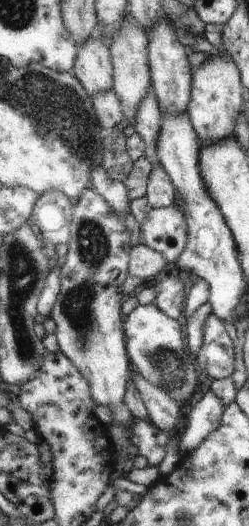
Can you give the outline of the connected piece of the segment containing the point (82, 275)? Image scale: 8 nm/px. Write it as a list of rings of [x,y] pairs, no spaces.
[[[94,188],[85,189],[81,193],[79,203],[74,204],[74,218],[72,221],[72,239],[68,243],[64,266],[61,268],[61,293],[57,297],[50,317],[56,323],[56,337],[59,351],[65,353],[77,369],[84,374],[89,381],[93,393],[93,399],[97,405],[111,409],[112,420],[107,426],[111,438],[116,442],[118,457],[121,456],[121,467],[123,473],[129,473],[133,469],[133,459],[129,455],[123,455],[125,449],[131,447],[129,439],[129,427],[133,425],[133,412],[125,403],[125,394],[128,392],[128,383],[131,371],[131,358],[128,354],[128,345],[125,341],[124,315],[121,310],[125,295],[122,293],[122,285],[129,277],[131,253],[134,247],[129,239],[130,232],[125,225],[125,217],[119,217],[113,207],[105,201],[105,197]]]

